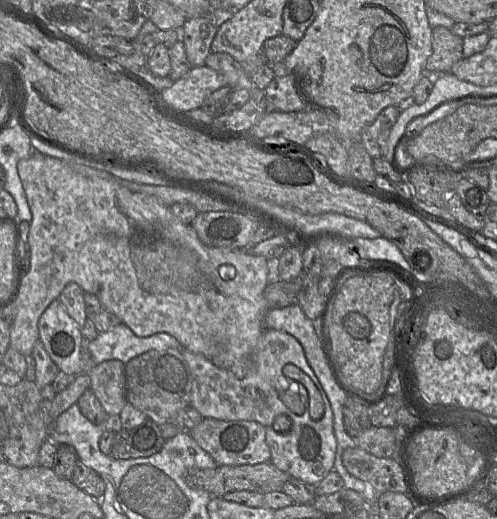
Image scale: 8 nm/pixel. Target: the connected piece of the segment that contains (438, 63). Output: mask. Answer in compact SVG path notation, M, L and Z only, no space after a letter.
M444 26L433 28L432 54L425 64L425 73L439 75L449 72L463 59L463 38Z

